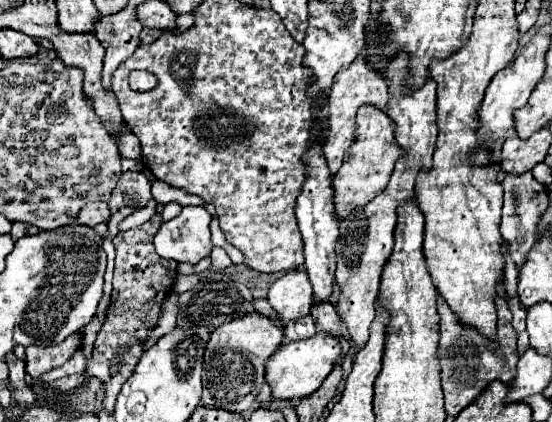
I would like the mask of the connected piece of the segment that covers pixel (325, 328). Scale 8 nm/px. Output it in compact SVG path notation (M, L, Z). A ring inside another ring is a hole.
M325 301L325 303L313 303L311 307L311 317L315 319L315 325L317 325L317 331L323 331L323 333L333 333L341 339L341 347L343 347L343 355L349 351L349 343L345 341L345 337L341 335L341 327L339 327L339 315L337 315L337 309Z

